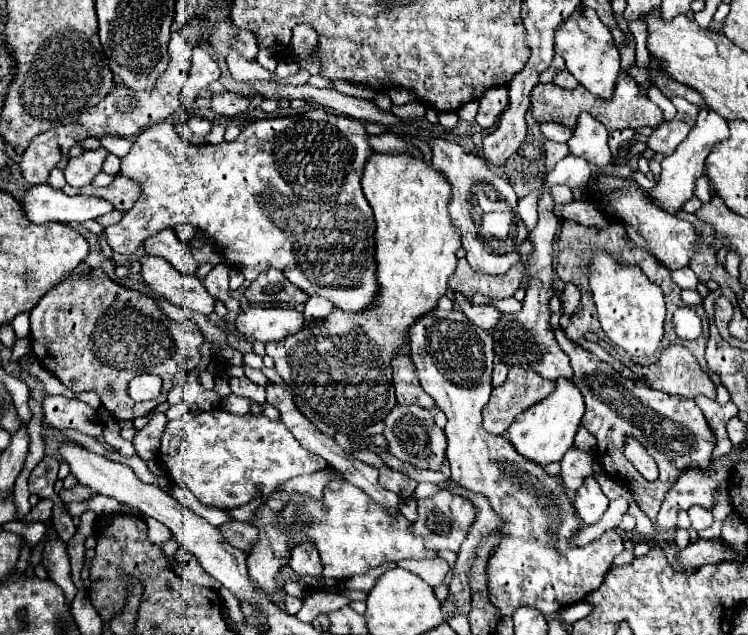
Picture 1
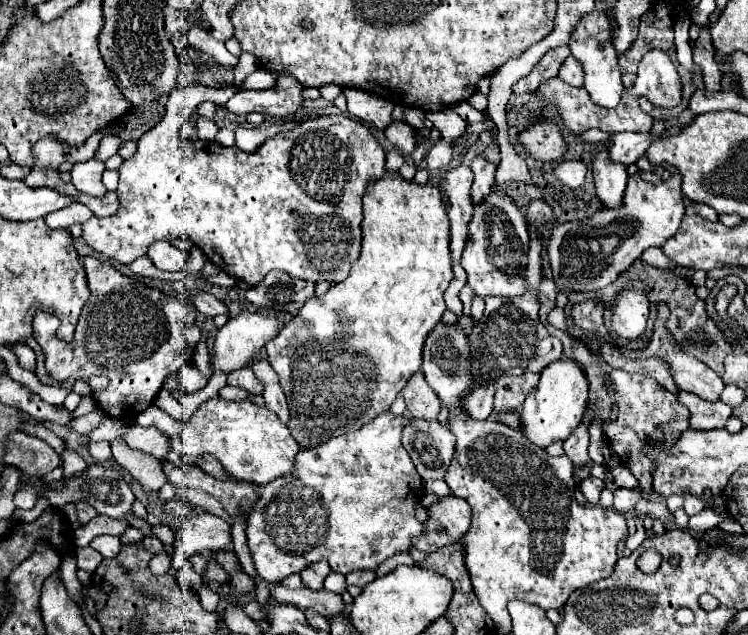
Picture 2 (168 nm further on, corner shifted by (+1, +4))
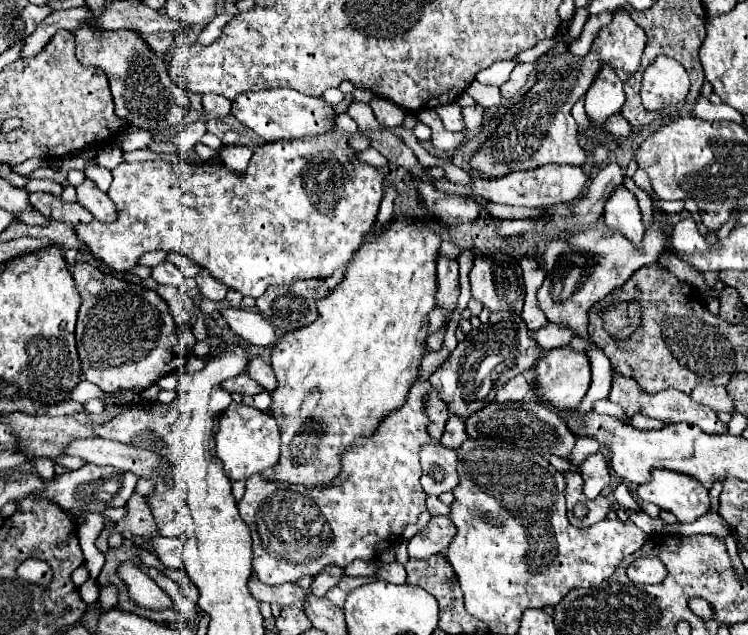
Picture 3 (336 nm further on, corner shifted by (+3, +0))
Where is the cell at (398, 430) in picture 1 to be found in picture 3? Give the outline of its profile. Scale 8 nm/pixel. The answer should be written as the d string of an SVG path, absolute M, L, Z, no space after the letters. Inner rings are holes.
M430 442L420 448L420 464L422 464L422 488L426 494L440 496L442 492L454 490L458 484L458 454L456 450L448 450L440 442Z

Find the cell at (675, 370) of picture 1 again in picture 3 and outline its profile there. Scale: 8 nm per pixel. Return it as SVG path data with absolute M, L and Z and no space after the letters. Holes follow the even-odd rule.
M698 384L690 398L702 406L712 408L714 412L732 412L732 400L726 392L724 386L708 386L708 384Z

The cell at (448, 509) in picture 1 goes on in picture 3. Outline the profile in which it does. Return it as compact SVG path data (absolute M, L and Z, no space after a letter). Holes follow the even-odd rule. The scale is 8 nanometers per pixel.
M432 516L428 526L408 542L408 554L416 560L430 558L432 554L444 552L454 536L456 526L452 526L448 516Z

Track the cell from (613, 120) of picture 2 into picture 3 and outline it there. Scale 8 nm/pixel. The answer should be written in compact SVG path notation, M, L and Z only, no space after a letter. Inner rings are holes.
M622 112L612 114L612 118L608 118L608 122L604 122L604 126L600 126L600 130L606 134L612 134L616 138L628 138L634 132L632 124L622 116Z

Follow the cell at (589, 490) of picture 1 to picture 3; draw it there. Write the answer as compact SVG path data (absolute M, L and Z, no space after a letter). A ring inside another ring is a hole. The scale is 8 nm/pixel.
M596 452L592 456L588 456L584 460L584 464L578 466L582 472L582 480L584 480L584 494L588 500L594 500L604 486L608 486L610 482L610 474L608 474L608 462L604 458L604 454Z

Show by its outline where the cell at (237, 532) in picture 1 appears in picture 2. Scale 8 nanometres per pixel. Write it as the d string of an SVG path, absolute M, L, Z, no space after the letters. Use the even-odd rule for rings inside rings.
M210 512L188 516L181 521L175 532L171 567L178 570L190 560L190 556L204 556L210 550L222 550L230 542L230 524L226 524L222 518Z

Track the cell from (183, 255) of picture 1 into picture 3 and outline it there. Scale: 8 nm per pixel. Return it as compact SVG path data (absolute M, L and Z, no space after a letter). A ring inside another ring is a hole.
M162 262L156 268L152 268L152 278L158 284L170 284L170 286L176 286L176 288L184 286L184 276L182 276L180 268L172 262Z

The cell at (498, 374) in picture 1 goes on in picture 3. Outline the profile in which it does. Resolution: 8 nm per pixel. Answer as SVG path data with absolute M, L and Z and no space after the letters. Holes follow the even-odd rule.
M450 416L440 442L444 442L446 448L458 448L466 438L468 438L468 434L464 430L464 420L456 418L456 416Z

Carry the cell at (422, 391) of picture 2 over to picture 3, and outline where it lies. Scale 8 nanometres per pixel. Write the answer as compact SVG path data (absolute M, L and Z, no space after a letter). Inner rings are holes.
M436 392L428 394L424 398L424 414L428 416L430 424L428 424L428 434L438 440L444 432L444 426L446 426L446 420L448 420L448 408L446 404L436 396Z

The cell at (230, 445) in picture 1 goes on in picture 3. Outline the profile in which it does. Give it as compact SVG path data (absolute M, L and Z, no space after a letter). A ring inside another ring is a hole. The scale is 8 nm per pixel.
M232 402L228 410L220 416L218 424L216 450L230 480L246 480L252 474L268 472L280 460L280 432L276 420L266 410L256 410L252 406Z

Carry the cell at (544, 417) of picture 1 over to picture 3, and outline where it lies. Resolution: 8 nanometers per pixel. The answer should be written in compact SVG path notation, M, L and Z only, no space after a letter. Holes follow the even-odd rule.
M568 346L554 348L546 352L546 356L540 358L540 362L534 368L534 386L532 386L532 398L538 404L544 404L562 418L572 414L580 400L584 398L586 390L590 386L590 362L584 352L574 352Z

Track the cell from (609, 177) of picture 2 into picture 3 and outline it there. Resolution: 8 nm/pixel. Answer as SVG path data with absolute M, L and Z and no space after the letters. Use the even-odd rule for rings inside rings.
M622 184L616 186L616 190L610 194L604 206L604 222L610 228L622 232L626 238L630 238L636 244L640 244L644 236L644 224L642 224L642 212L638 208L638 200Z

